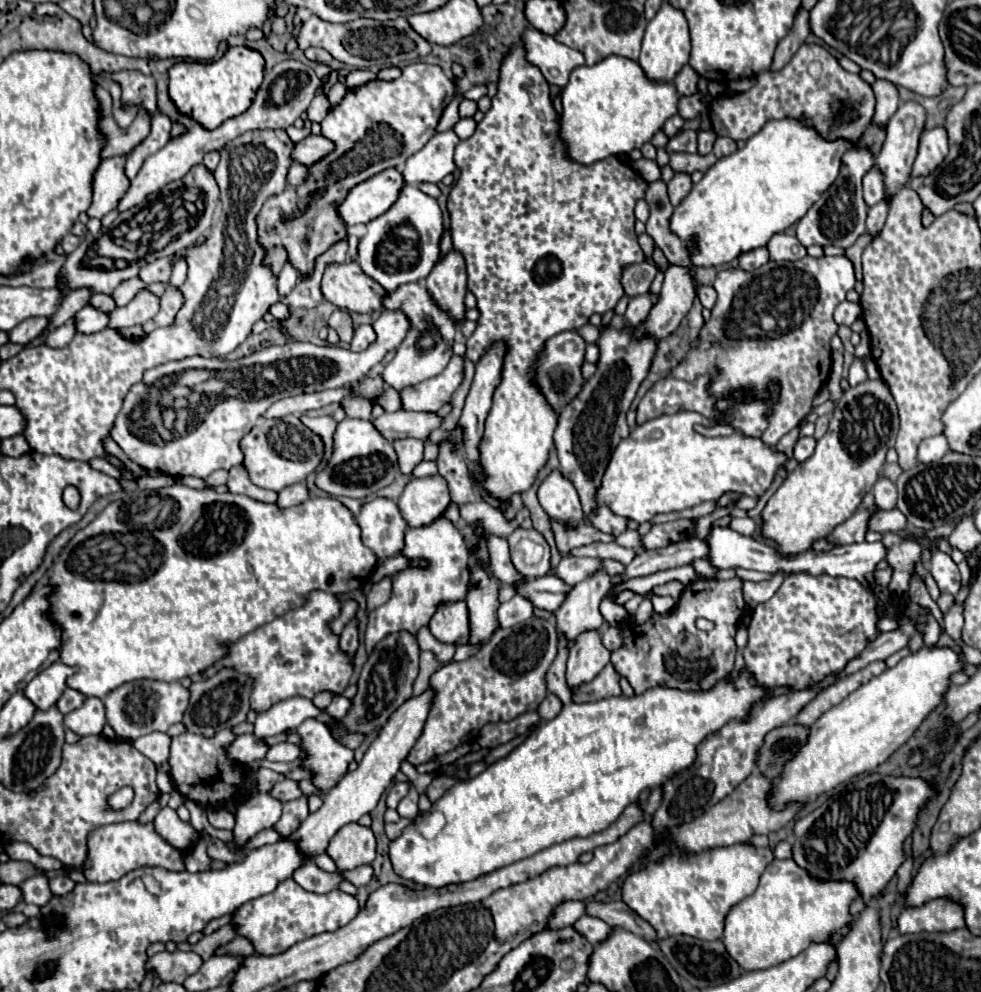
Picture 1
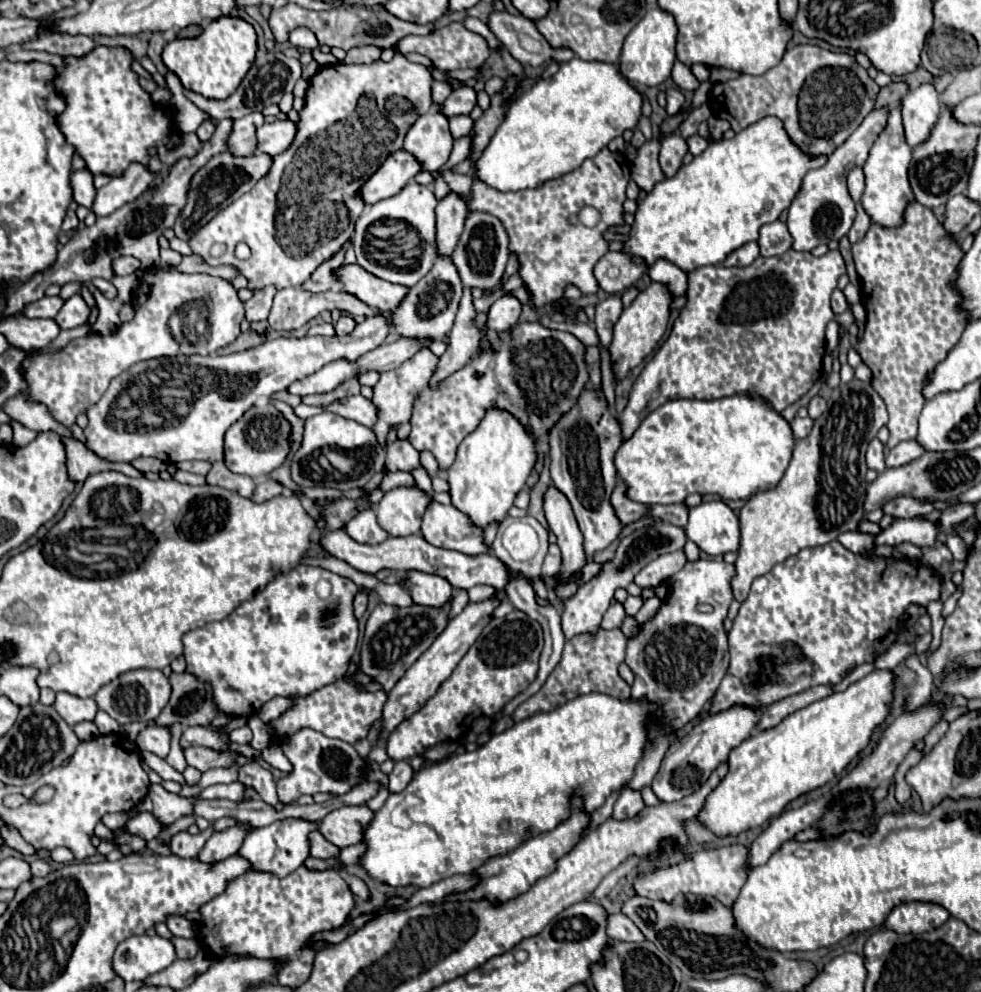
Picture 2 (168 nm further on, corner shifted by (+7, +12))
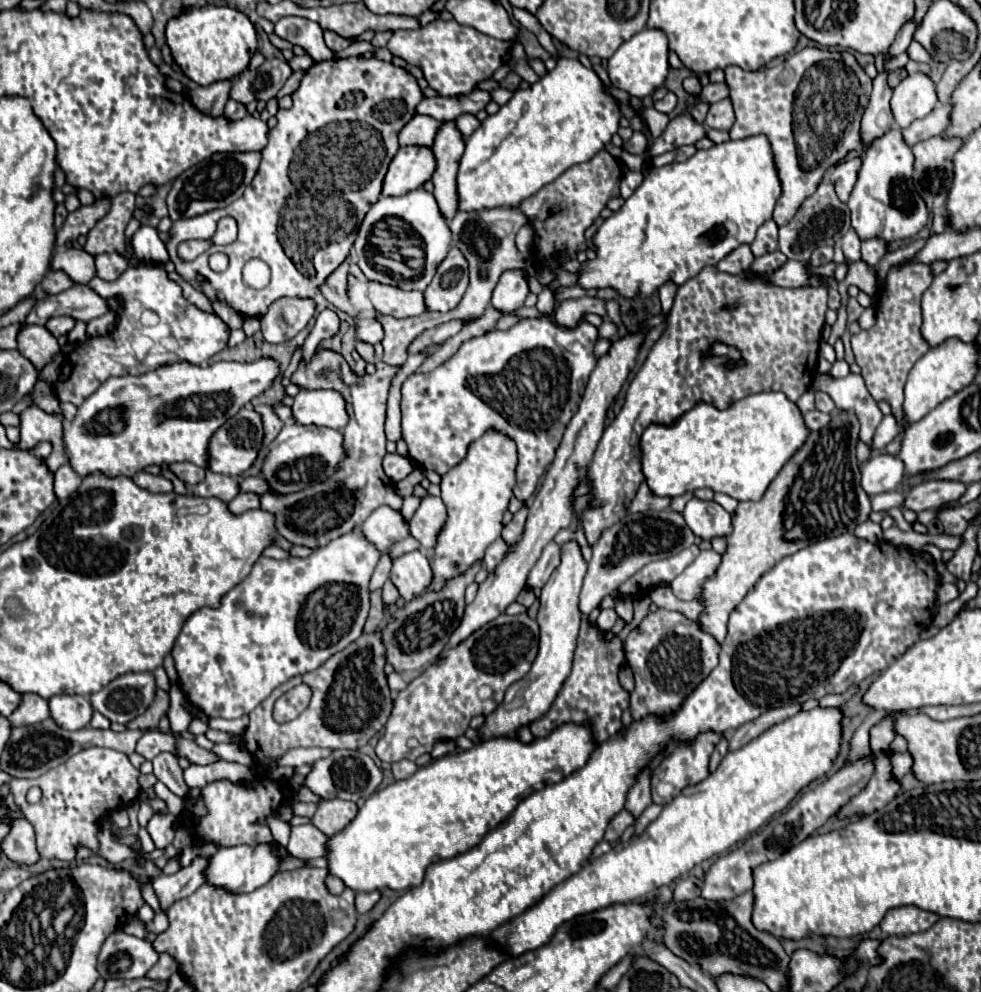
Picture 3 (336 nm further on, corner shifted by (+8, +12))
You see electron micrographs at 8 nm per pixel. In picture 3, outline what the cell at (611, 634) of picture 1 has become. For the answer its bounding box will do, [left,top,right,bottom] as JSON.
[596,608,618,630]

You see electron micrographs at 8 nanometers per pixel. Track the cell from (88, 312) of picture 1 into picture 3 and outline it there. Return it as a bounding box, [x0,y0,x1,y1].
[46,316,76,338]

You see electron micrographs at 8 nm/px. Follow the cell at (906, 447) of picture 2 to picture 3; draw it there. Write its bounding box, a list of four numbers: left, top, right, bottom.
[860,454,904,496]

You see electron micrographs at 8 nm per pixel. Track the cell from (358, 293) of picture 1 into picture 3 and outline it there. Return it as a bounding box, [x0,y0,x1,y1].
[368,282,426,318]

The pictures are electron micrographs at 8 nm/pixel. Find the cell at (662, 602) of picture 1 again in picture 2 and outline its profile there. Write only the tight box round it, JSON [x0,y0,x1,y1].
[635,596,661,624]

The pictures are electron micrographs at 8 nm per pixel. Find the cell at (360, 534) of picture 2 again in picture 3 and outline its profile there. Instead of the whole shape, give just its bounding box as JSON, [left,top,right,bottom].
[172,530,380,718]

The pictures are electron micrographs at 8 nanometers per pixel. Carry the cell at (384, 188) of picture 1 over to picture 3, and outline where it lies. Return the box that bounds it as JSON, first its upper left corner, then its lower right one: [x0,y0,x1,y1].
[384,146,436,196]

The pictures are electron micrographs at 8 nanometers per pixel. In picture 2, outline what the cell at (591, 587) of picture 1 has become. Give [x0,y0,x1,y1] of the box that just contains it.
[549,388,621,560]

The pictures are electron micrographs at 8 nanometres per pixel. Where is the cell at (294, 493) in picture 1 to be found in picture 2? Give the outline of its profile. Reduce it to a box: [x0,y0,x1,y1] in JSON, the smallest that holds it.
[251,476,285,502]

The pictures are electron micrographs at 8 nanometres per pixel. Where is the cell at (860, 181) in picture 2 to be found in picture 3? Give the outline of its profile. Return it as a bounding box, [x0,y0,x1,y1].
[830,158,862,202]

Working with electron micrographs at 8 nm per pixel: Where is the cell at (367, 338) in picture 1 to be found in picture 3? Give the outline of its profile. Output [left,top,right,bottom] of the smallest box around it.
[303,310,340,358]

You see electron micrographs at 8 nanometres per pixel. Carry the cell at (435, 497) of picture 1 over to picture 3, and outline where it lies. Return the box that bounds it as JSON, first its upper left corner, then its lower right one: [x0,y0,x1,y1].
[360,508,408,552]

